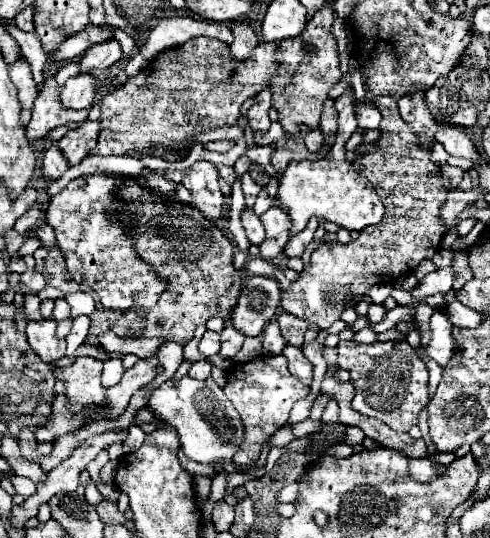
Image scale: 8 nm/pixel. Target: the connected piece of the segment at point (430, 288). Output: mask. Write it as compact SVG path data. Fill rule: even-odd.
M442 268L442 270L436 270L436 272L430 272L426 274L418 284L416 288L412 288L412 302L418 302L430 294L446 294L452 290L452 280L454 280L454 274L452 274L452 268Z

